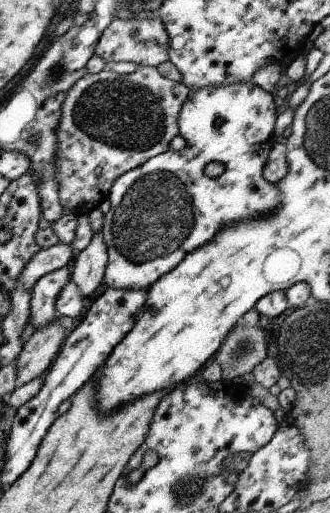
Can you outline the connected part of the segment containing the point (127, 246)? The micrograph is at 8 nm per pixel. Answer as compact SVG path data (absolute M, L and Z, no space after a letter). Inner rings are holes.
M251 82L233 84L227 86L210 86L191 92L183 105L178 116L178 131L179 136L185 140L185 147L181 151L167 151L163 154L158 154L150 158L146 163L140 167L134 168L124 175L121 175L118 180L114 182L111 187L108 199L110 200L111 208L109 212L104 215L104 223L100 230L104 236L105 244L108 248L108 265L104 276L104 283L109 288L123 289L123 290L148 290L148 288L158 281L164 274L172 271L179 263L195 249L212 241L212 238L224 227L233 226L240 220L248 220L249 218L257 218L261 214L269 214L275 205L280 201L280 192L275 184L267 182L263 176L263 169L267 162L267 157L271 149L275 145L274 128L278 116L276 115L277 104L274 93L266 93L253 85ZM211 162L219 162L225 166L223 174L215 179L205 175L205 167Z

